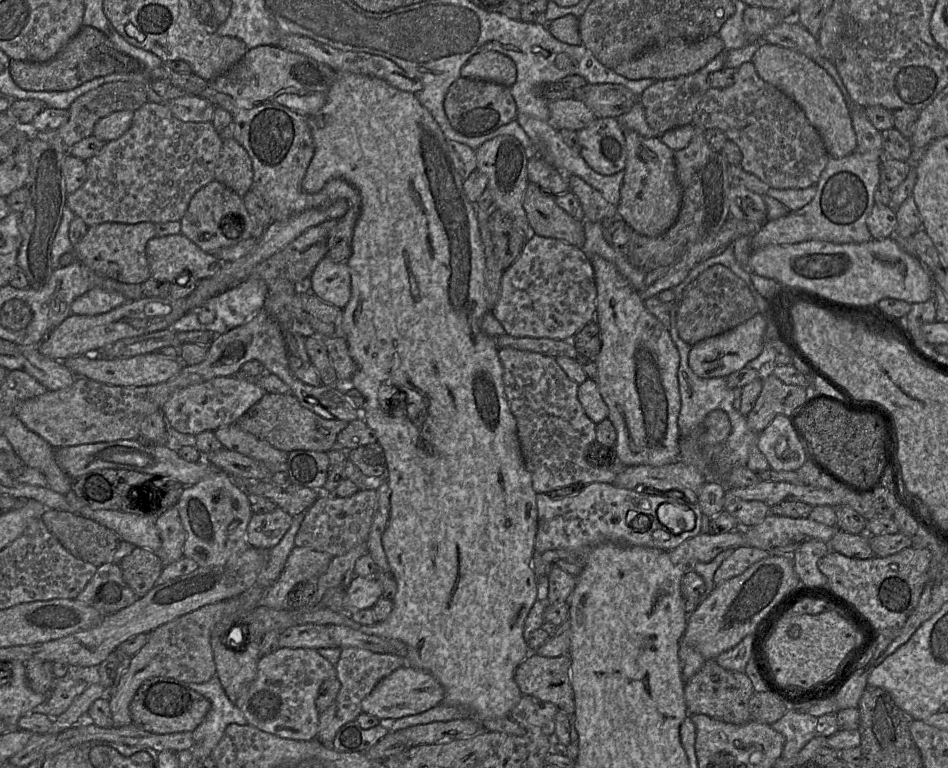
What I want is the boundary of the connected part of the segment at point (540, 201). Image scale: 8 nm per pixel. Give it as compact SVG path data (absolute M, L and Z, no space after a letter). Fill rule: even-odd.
M529 182L523 198L530 232L543 237L563 240L582 248L585 242L584 221L569 215L551 195Z

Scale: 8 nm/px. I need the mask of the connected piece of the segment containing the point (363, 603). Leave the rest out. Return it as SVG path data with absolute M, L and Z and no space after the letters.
M354 576L346 589L344 606L347 611L372 608L382 595L382 585L375 577Z

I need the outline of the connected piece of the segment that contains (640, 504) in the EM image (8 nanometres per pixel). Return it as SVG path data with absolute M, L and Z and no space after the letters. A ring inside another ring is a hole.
M592 482L582 487L582 489L576 494L571 496L566 496L559 499L553 499L546 493L537 493L536 494L536 503L537 503L537 513L538 513L538 525L537 525L537 533L535 536L535 551L539 553L543 553L547 550L577 550L581 548L588 548L590 546L594 546L600 543L604 542L611 542L611 543L617 543L622 545L628 545L628 546L643 546L648 548L659 548L666 551L669 551L677 546L679 546L682 542L685 540L697 536L701 532L702 527L702 516L695 515L695 526L693 529L682 532L680 534L672 534L669 532L658 520L657 518L657 508L658 506L663 502L668 501L677 501L680 498L678 498L679 493L681 492L673 492L673 490L670 491L657 491L657 490L646 490L646 489L627 489L623 487L618 487L612 483L603 483L603 482ZM638 515L645 515L650 520L650 526L646 530L636 530L633 527L630 526L631 521L633 521L633 518Z

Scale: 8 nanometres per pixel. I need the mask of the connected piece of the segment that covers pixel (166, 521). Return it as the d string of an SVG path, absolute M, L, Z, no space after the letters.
M177 504L158 517L155 522L162 541L160 551L155 554L164 565L178 561L183 557L186 531L180 520Z

